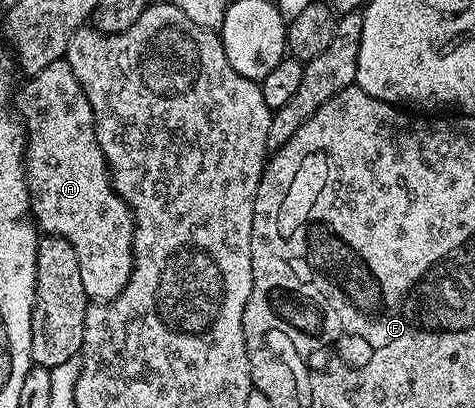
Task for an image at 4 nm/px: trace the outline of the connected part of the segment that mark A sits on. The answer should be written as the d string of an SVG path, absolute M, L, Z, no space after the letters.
M64 59L44 67L44 71L25 83L16 93L16 113L28 134L24 164L31 214L43 234L63 237L72 243L87 298L94 303L116 299L134 270L134 215L110 182L106 156L96 139L92 107L76 75L72 75L72 67Z

